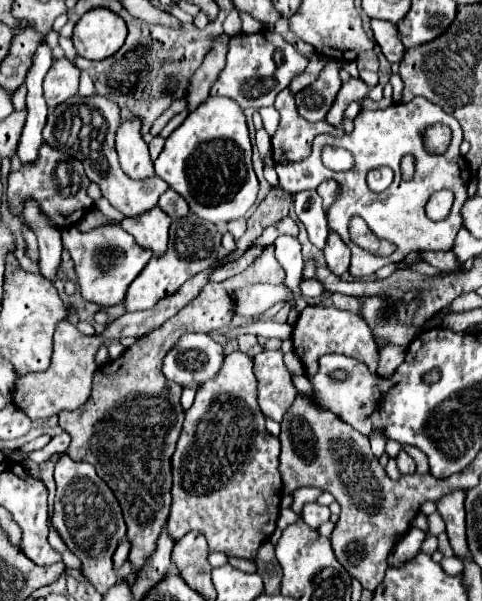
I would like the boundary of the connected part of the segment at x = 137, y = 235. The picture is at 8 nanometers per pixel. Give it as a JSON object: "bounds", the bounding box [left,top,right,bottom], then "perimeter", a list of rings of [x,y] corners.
{"bounds":[122,207,170,257],"perimeter":[[[154,207],[150,213],[142,213],[142,217],[126,217],[122,219],[122,227],[142,249],[150,249],[152,255],[160,257],[166,253],[170,217],[162,209]]]}

